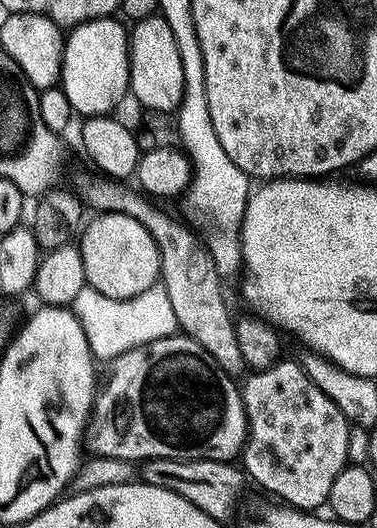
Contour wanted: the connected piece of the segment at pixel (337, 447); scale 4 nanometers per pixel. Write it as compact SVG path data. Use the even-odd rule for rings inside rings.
M279 359L275 365L267 370L252 372L247 382L241 385L241 408L247 415L247 435L241 445L241 465L245 470L246 476L251 477L264 489L267 493L272 493L272 498L278 499L280 502L286 503L293 509L301 509L304 511L319 511L324 508L329 499L329 490L333 488L333 479L337 479L337 475L343 470L343 466L348 464L347 460L347 435L349 432L348 419L334 405L332 399L325 395L325 392L314 385L313 380L309 379L298 360Z

